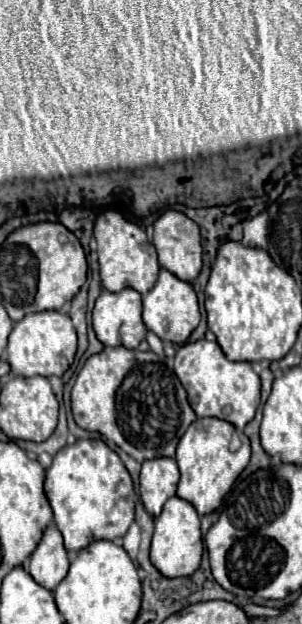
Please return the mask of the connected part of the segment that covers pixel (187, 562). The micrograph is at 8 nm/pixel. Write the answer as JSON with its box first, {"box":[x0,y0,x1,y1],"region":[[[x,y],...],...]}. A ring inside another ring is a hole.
{"box":[151,496,203,578],"region":[[[177,496],[169,498],[163,506],[159,518],[155,518],[155,534],[151,542],[151,562],[165,578],[191,576],[201,566],[203,554],[203,536],[199,526],[199,514],[195,508]]]}

